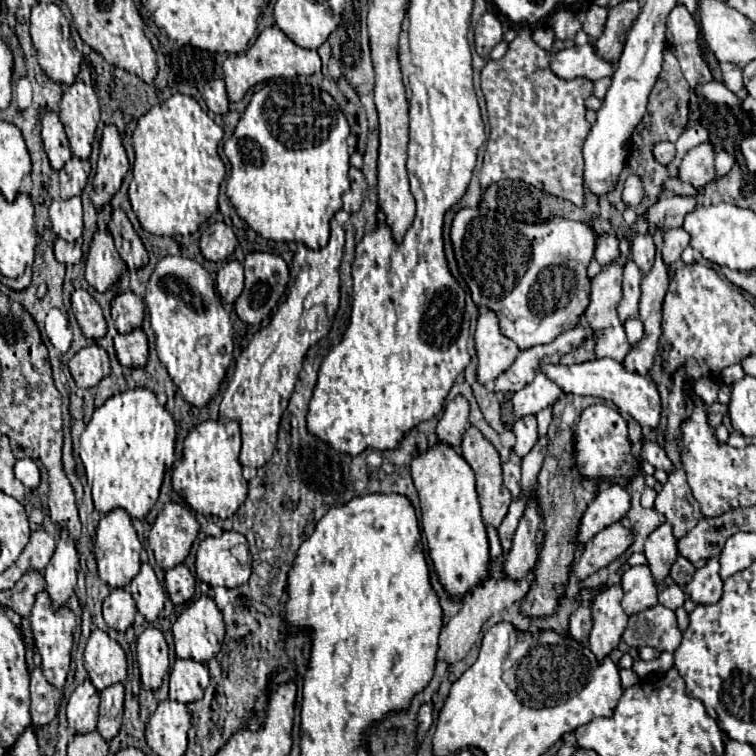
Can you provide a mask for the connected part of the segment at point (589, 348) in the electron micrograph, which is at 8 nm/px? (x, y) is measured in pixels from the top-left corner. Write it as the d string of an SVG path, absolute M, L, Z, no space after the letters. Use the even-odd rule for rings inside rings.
M589 338L589 340L585 340L583 342L583 346L577 350L577 352L573 352L573 354L565 354L563 358L561 358L561 364L581 364L581 362L589 362L589 360L595 360L597 356L595 356L595 342Z

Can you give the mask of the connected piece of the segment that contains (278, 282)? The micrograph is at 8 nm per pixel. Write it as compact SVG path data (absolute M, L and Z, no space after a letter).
M251 252L245 256L243 266L245 266L245 288L235 302L235 312L243 322L259 324L275 310L281 296L285 294L289 282L289 268L281 256L271 252Z

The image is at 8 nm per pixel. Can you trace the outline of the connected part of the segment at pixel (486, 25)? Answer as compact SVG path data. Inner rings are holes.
M487 12L475 26L475 50L481 58L487 58L489 52L503 40L503 26L497 14Z

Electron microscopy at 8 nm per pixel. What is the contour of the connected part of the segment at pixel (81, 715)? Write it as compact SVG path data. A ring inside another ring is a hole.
M87 678L79 684L69 702L67 702L67 720L69 728L75 734L87 734L97 726L97 708L99 708L99 692L93 682Z

